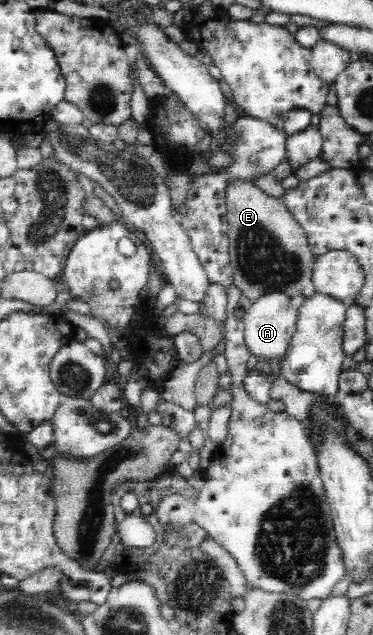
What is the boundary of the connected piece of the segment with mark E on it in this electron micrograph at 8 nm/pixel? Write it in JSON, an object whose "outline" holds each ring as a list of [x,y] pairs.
{"outline":[[[231,178],[226,189],[226,211],[230,267],[233,270],[234,283],[243,295],[253,302],[259,296],[271,292],[284,292],[286,295],[298,298],[305,290],[310,290],[312,267],[316,257],[309,248],[307,233],[289,213],[281,199],[271,197],[271,194],[260,190],[249,180]]]}

